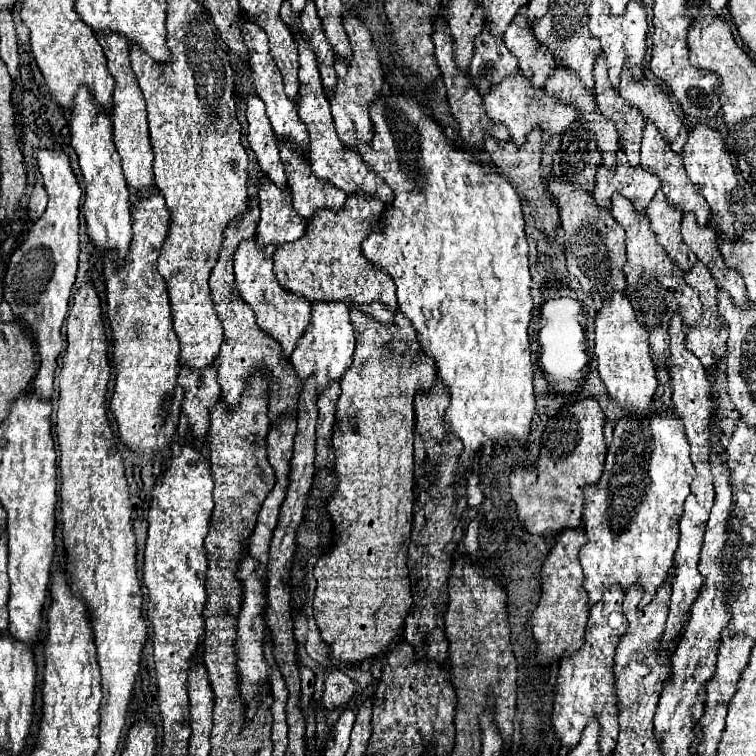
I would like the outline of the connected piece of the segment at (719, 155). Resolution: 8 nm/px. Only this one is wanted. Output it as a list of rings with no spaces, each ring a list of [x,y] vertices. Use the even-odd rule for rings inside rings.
[[[705,123],[695,125],[687,137],[687,143],[683,145],[683,163],[685,163],[689,179],[695,183],[695,187],[701,191],[701,195],[707,199],[711,207],[711,223],[715,231],[719,233],[719,237],[735,239],[735,229],[733,229],[735,217],[729,211],[731,207],[729,197],[731,197],[731,191],[737,187],[737,177],[735,177],[735,167],[729,159],[721,133],[713,127],[707,127]]]

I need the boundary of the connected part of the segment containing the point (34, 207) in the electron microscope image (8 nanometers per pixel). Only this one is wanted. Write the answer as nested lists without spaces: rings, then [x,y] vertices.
[[[35,185],[33,193],[29,197],[29,217],[31,217],[31,221],[37,221],[43,215],[45,207],[47,207],[47,193],[41,185]]]

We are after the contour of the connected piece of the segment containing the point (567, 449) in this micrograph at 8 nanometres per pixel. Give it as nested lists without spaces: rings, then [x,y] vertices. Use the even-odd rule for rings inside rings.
[[[585,397],[575,401],[573,405],[563,405],[555,417],[549,419],[543,437],[539,459],[533,467],[515,467],[511,473],[511,495],[517,505],[521,525],[533,535],[557,535],[567,527],[579,527],[583,515],[583,489],[585,485],[597,483],[604,469],[607,445],[604,439],[603,427],[605,415],[599,403],[593,397]]]

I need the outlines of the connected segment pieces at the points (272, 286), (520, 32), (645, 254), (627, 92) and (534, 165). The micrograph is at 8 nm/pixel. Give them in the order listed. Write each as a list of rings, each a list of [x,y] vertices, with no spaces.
[[[255,237],[245,239],[239,243],[237,251],[235,251],[235,283],[237,289],[243,297],[245,303],[249,303],[249,307],[255,311],[257,317],[257,325],[267,331],[269,335],[273,335],[279,343],[283,353],[289,357],[291,351],[295,349],[297,339],[301,337],[301,333],[307,327],[307,321],[311,319],[311,303],[287,289],[283,289],[273,273],[273,245],[267,247],[259,247]]]
[[[527,5],[519,9],[519,15],[515,15],[511,25],[507,27],[503,41],[507,49],[517,57],[519,69],[535,83],[535,87],[543,87],[555,63],[547,47],[537,43],[533,27],[527,23]]]
[[[613,193],[611,197],[611,213],[615,221],[625,229],[625,245],[627,245],[627,263],[623,267],[625,279],[627,279],[627,297],[631,305],[635,307],[635,315],[639,323],[649,331],[649,343],[651,343],[651,357],[657,363],[659,369],[667,367],[669,357],[669,319],[675,311],[683,315],[683,323],[687,327],[697,323],[697,317],[701,315],[701,303],[697,291],[685,283],[683,271],[675,265],[673,259],[667,257],[665,249],[657,243],[657,235],[649,227],[647,215],[635,209],[633,201],[623,197],[621,193]]]
[[[625,67],[621,73],[619,93],[623,95],[623,99],[631,101],[645,119],[655,121],[659,133],[667,141],[673,141],[679,135],[681,119],[673,111],[669,95],[655,81],[647,81],[647,79],[635,81],[631,69]]]
[[[533,127],[527,141],[517,145],[511,139],[499,141],[491,135],[485,137],[485,151],[501,173],[525,195],[527,201],[539,199],[545,191],[545,177],[541,169],[541,127]]]

